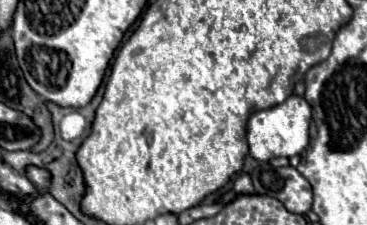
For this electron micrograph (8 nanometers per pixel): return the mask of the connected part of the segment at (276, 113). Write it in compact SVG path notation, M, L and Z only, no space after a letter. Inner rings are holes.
M290 96L286 102L270 108L254 112L248 120L248 146L250 156L256 160L272 160L276 156L292 158L300 154L308 146L308 126L310 126L310 104L302 96Z

